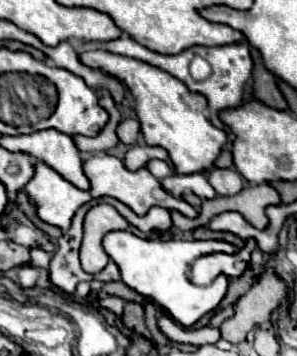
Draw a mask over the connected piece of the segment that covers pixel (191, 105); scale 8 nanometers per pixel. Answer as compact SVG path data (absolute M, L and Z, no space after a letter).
M88 51L80 55L82 63L88 67L110 73L126 83L126 87L136 97L136 113L142 125L142 133L148 145L160 145L168 151L170 161L180 175L188 173L206 173L214 167L216 157L222 147L228 143L224 131L216 129L204 115L206 97L198 93L190 93L186 85L166 71L158 71L158 67L150 67L148 63L138 63L136 59L122 59L122 55L110 55L108 51Z

